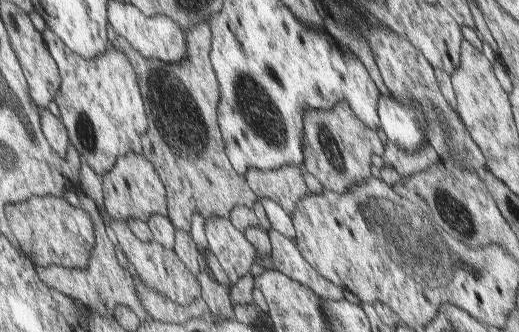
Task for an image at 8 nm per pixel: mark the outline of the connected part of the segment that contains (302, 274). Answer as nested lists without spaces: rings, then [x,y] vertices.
[[[280,238],[278,252],[274,252],[274,264],[276,270],[291,276],[309,288],[314,288],[320,296],[330,300],[347,299],[350,303],[360,305],[361,300],[356,294],[330,282],[326,276],[322,276],[300,250],[297,241]]]

